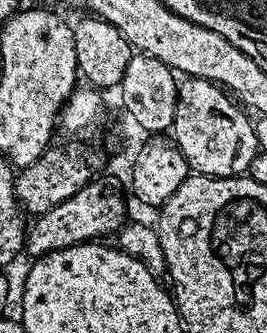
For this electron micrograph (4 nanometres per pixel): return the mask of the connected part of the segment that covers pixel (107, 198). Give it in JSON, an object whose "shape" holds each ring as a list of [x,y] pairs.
{"shape":[[[89,182],[78,194],[66,198],[58,206],[35,217],[26,232],[26,252],[32,258],[48,255],[75,244],[96,242],[104,235],[115,233],[125,223],[124,200],[112,188],[104,184]]]}

